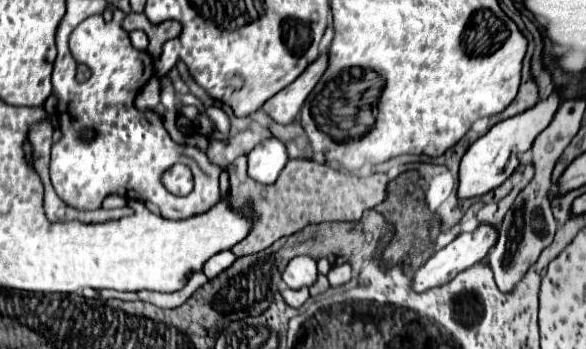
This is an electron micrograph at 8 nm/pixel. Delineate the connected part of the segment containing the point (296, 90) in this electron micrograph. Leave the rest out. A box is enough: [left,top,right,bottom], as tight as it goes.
[262,50,328,124]

